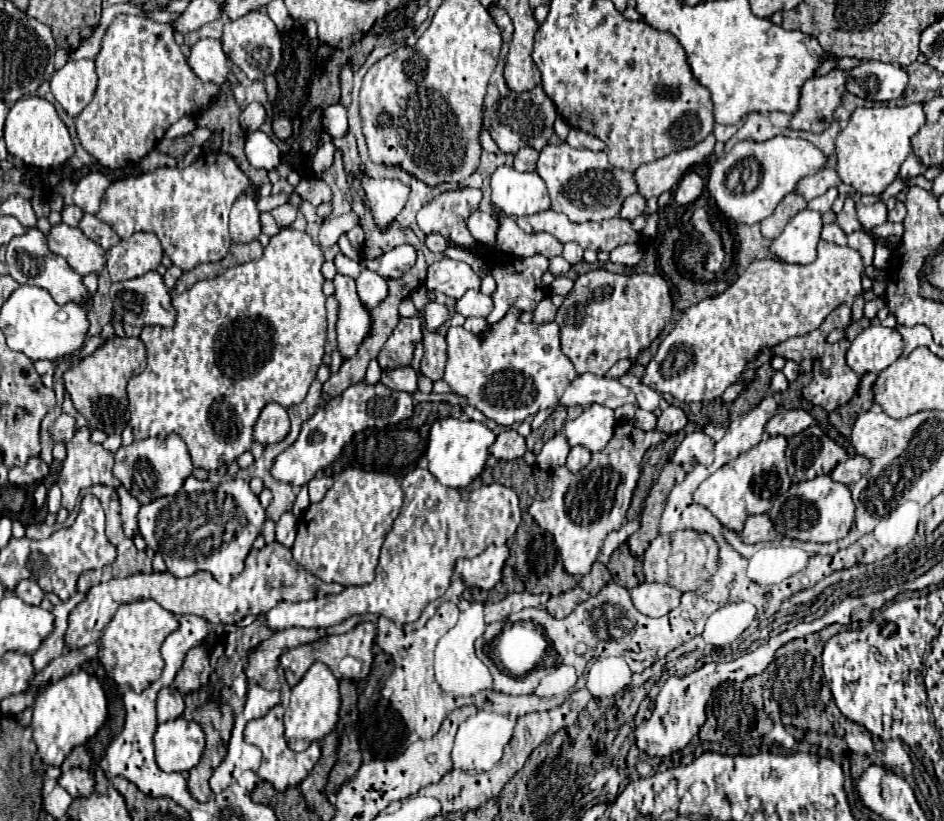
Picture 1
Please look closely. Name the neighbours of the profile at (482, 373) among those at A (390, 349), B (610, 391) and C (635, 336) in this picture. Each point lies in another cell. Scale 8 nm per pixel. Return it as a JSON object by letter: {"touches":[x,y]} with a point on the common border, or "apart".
{"A":"apart","B":{"touches":[565,389]},"C":{"touches":[561,348]}}

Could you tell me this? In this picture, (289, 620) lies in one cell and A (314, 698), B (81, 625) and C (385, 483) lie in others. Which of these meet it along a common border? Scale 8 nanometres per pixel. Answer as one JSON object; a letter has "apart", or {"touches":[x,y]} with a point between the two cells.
{"A":"apart","B":{"touches":[290,601]},"C":{"touches":[384,540]}}

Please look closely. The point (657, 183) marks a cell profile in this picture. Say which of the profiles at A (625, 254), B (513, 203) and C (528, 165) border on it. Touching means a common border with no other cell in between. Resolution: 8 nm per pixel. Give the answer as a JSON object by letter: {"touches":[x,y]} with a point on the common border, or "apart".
{"A":"apart","B":"apart","C":"apart"}

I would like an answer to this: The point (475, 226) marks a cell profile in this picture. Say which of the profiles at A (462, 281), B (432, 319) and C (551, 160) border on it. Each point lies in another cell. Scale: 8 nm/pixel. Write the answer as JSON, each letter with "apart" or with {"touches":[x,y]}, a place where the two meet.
{"A":"apart","B":"apart","C":"apart"}

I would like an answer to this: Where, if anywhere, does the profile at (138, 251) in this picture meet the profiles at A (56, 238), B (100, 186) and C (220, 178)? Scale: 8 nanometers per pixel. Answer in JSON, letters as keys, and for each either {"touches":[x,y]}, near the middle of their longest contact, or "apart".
{"A":{"touches":[106,259]},"B":"apart","C":{"touches":[147,231]}}

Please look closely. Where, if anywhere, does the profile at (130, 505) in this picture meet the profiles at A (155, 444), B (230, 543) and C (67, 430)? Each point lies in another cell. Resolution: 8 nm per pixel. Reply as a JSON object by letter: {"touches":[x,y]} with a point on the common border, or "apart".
{"A":{"touches":[131,494]},"B":{"touches":[137,521]},"C":"apart"}

